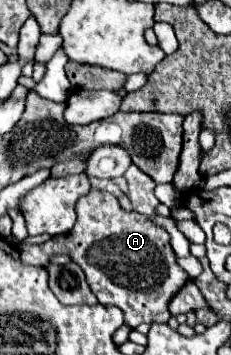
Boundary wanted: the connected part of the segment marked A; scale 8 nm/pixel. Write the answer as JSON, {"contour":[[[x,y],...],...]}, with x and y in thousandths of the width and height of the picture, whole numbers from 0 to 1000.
{"contour":[[[398,530],[372,558],[329,569],[329,603],[338,625],[303,659],[242,665],[165,693],[95,687],[95,738],[199,749],[225,715],[294,715],[372,766],[381,806],[424,851],[528,873],[545,918],[589,924],[615,907],[727,907],[727,851],[814,789],[814,772],[762,744],[736,659],[701,637],[675,637],[641,608],[528,592],[502,552],[424,530]]]}

